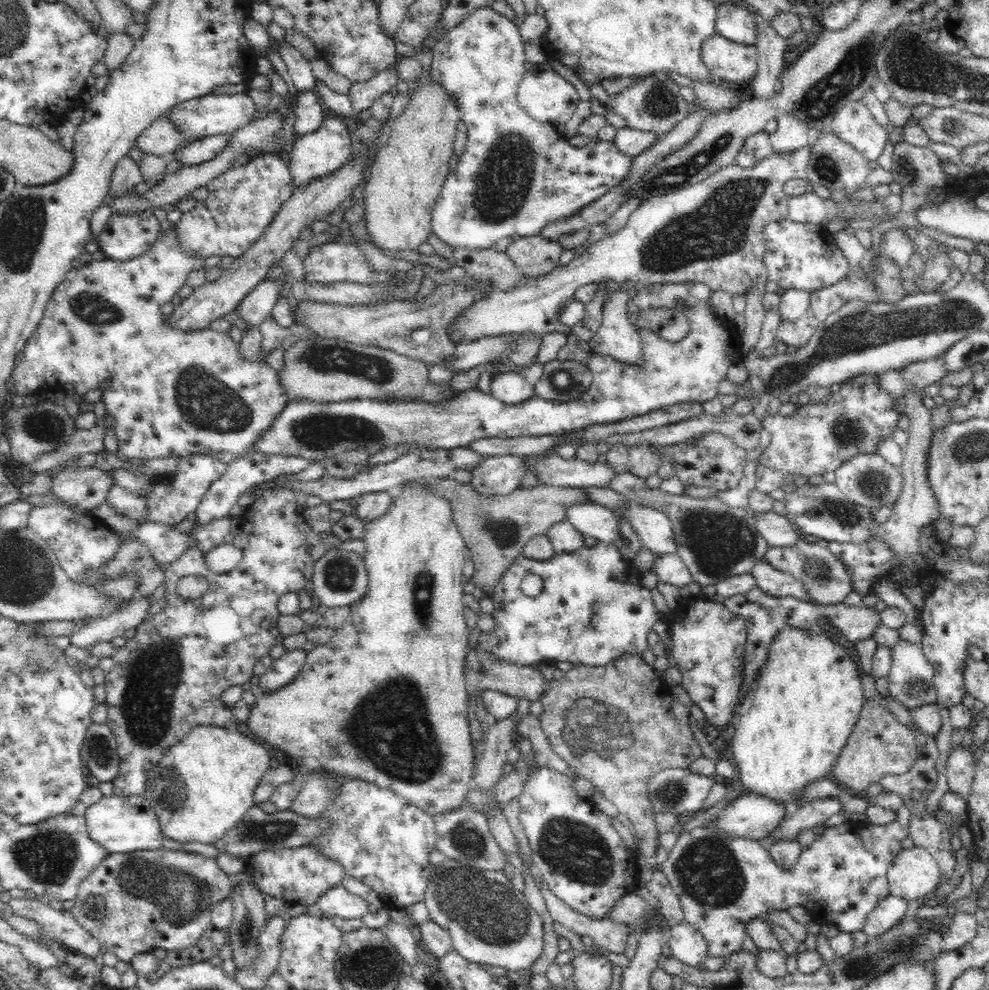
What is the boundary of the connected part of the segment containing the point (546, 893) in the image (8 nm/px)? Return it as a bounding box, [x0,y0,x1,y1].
[539,878,634,954]

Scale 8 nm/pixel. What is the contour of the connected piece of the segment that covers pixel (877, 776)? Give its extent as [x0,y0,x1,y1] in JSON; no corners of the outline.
[830,692,917,791]

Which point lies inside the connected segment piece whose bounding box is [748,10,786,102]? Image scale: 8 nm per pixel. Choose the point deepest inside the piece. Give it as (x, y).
(770, 47)

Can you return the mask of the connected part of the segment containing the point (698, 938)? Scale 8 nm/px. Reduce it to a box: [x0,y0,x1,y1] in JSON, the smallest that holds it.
[668,921,708,967]

